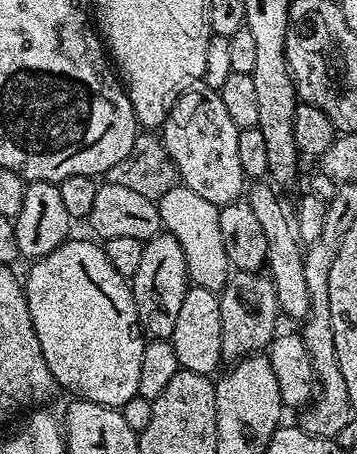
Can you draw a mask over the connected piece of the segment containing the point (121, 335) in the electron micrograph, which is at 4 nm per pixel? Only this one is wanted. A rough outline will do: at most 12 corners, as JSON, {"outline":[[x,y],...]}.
{"outline":[[69,237],[22,286],[55,386],[119,409],[146,339],[129,280]]}

